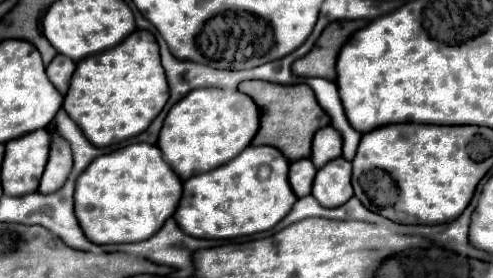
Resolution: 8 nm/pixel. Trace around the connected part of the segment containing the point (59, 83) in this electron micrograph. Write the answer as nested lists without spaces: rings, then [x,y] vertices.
[[[57,55],[49,67],[47,67],[47,77],[49,81],[55,85],[55,89],[59,93],[67,93],[69,89],[69,81],[71,81],[71,75],[73,75],[73,69],[75,69],[75,61],[71,61],[69,57],[65,55]]]

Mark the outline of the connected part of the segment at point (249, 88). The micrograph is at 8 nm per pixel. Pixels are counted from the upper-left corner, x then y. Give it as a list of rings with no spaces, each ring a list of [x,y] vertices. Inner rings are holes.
[[[243,81],[239,85],[239,91],[253,97],[253,101],[261,109],[261,129],[253,137],[255,145],[273,145],[281,149],[281,153],[289,161],[297,161],[301,157],[311,155],[311,139],[319,127],[325,127],[329,123],[329,115],[319,107],[315,93],[309,85],[275,85],[267,81]],[[277,95],[277,105],[275,105]]]

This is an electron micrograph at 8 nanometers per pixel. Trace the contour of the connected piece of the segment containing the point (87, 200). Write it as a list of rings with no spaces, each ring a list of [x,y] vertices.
[[[133,143],[109,155],[97,157],[77,179],[75,213],[93,243],[137,243],[157,233],[175,213],[183,183],[165,163],[161,149],[149,143]]]

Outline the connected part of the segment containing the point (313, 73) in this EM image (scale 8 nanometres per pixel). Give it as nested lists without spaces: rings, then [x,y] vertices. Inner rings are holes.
[[[365,19],[329,23],[323,29],[321,37],[317,39],[315,47],[305,57],[293,63],[293,73],[299,77],[325,77],[335,81],[337,79],[335,63],[337,63],[339,49],[343,47],[345,39],[351,37],[353,31],[359,31],[365,25],[367,25]]]

